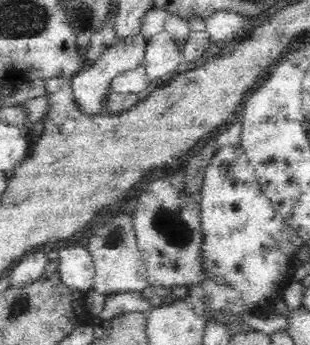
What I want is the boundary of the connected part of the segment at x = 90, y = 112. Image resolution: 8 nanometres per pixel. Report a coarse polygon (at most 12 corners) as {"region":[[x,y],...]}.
{"region":[[142,34],[115,40],[70,79],[77,108],[104,114],[112,79],[144,65]]}

